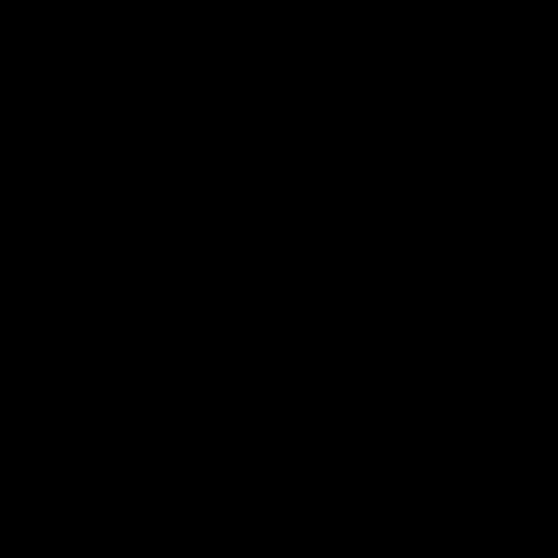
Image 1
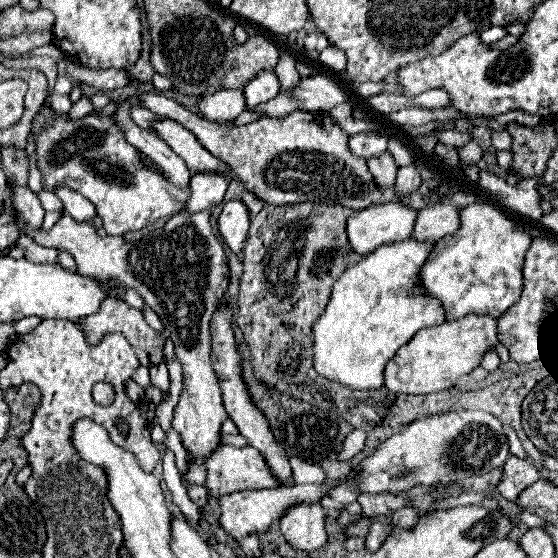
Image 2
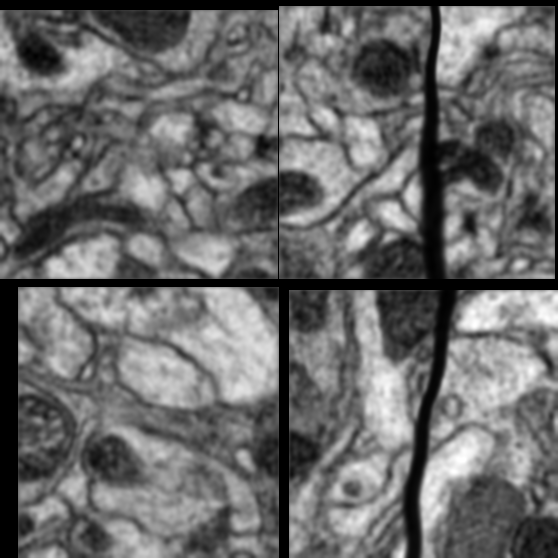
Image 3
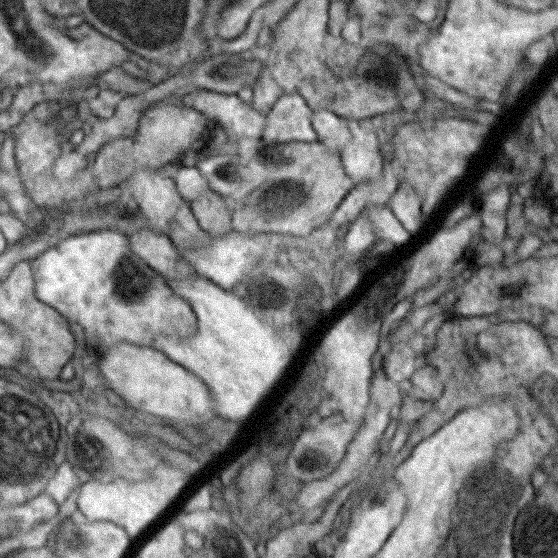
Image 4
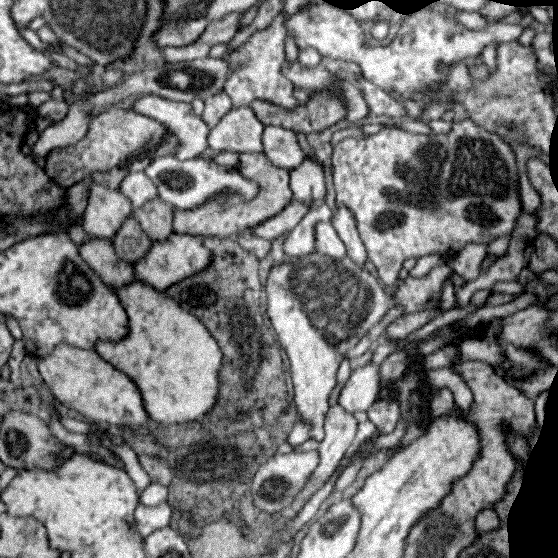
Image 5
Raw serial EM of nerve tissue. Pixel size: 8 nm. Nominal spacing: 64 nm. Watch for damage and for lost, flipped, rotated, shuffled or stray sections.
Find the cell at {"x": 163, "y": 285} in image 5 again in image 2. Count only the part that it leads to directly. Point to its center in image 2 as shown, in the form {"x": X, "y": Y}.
{"x": 380, "y": 224}

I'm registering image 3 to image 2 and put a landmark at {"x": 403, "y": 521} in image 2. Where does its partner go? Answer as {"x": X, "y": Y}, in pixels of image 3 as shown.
{"x": 192, "y": 537}

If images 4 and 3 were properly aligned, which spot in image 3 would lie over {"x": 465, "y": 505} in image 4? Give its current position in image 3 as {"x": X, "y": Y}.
{"x": 465, "y": 521}

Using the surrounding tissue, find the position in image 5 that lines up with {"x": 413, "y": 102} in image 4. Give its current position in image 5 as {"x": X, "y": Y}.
{"x": 360, "y": 116}

